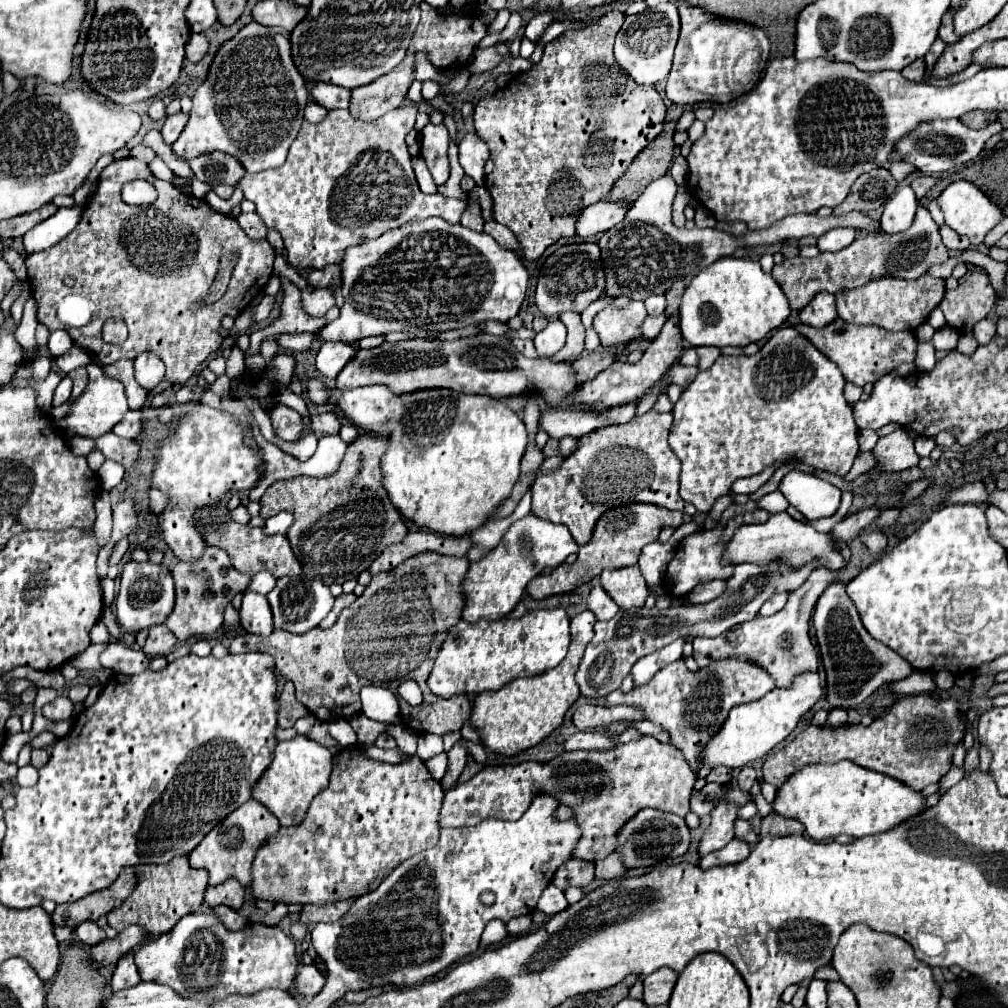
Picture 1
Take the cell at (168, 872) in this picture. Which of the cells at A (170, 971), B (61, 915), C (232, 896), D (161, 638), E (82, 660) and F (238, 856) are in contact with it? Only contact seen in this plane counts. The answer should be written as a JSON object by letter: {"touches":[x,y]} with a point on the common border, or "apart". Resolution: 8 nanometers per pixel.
{"A":{"touches":[173,926]},"B":{"touches":[129,894]},"C":{"touches":[204,896]},"D":"apart","E":"apart","F":{"touches":[198,868]}}

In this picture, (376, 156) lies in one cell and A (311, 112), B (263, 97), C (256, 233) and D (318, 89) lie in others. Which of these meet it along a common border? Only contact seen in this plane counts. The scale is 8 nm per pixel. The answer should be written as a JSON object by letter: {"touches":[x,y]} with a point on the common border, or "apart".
{"A":{"touches":[317,122]},"B":{"touches":[286,155]},"C":{"touches":[262,219]},"D":{"touches":[338,108]}}

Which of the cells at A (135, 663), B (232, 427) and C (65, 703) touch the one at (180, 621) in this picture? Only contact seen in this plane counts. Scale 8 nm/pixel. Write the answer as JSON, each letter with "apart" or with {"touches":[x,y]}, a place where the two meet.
{"A":"apart","B":{"touches":[194,561]},"C":"apart"}

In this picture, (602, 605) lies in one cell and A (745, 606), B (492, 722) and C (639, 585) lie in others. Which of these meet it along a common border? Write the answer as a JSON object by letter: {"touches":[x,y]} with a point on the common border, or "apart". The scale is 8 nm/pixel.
{"A":{"touches":[608,619]},"B":{"touches":[592,612]},"C":{"touches":[610,596]}}

